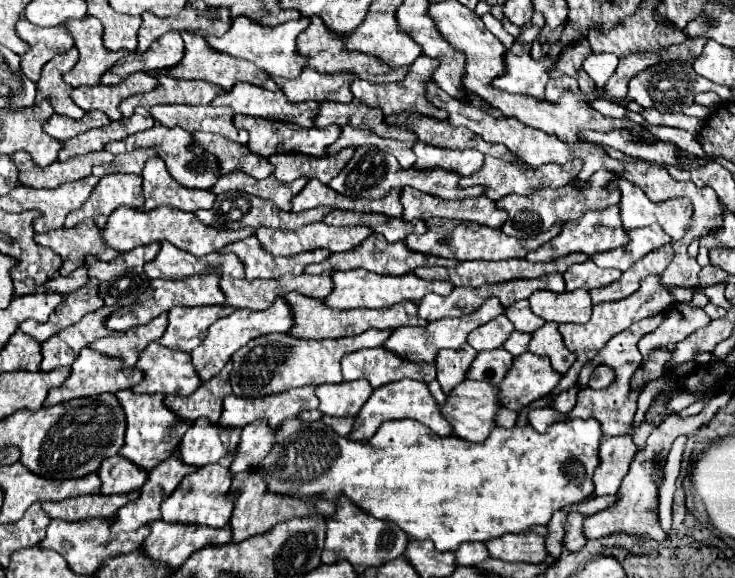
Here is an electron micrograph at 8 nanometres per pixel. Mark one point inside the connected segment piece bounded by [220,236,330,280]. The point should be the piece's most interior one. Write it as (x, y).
(258, 264)

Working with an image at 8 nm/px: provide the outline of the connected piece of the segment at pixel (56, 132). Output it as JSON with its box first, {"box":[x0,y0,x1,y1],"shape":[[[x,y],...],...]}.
{"box":[44,114,80,142],"shape":[[[54,114],[50,116],[50,120],[44,122],[44,132],[50,134],[52,138],[64,142],[72,136],[78,136],[80,134],[80,128],[78,128],[78,122],[72,120],[72,118],[64,118],[60,114]]]}

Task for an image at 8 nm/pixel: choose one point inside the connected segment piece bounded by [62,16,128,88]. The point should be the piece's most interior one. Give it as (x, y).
(94, 60)

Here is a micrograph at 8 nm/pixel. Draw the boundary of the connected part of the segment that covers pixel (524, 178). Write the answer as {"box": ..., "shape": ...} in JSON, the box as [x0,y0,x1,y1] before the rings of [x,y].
{"box":[458,156,582,200],"shape":[[[486,156],[484,160],[484,166],[474,172],[472,176],[468,178],[460,178],[458,186],[460,188],[468,188],[468,186],[484,186],[486,192],[484,196],[490,198],[490,200],[500,200],[508,194],[520,194],[520,196],[528,196],[536,190],[542,190],[542,188],[560,188],[560,186],[566,186],[570,180],[574,180],[580,172],[582,164],[580,162],[568,162],[568,164],[544,164],[540,168],[516,168],[516,164],[508,164],[508,160],[500,160],[500,158],[492,158],[492,156]]]}

